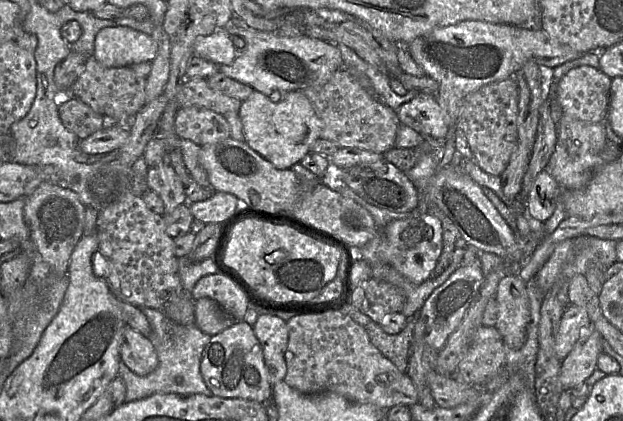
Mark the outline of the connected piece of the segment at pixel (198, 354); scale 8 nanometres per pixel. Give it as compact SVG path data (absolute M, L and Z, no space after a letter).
M149 307L138 308L141 308L150 321L152 332L149 339L155 347L159 359L158 367L149 376L143 378L146 384L142 384L142 388L139 389L147 389L151 393L212 396L200 371L203 351L211 336L201 331L196 325L183 326L172 322L162 310L149 309Z

